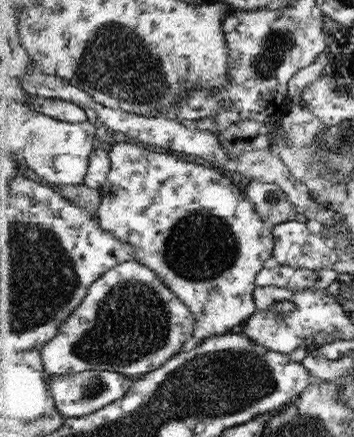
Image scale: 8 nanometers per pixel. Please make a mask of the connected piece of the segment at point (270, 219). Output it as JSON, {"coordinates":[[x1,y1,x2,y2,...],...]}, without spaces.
{"coordinates":[[248,180,245,185,246,197,257,209,267,228,287,222,292,202,287,193,277,184]]}

